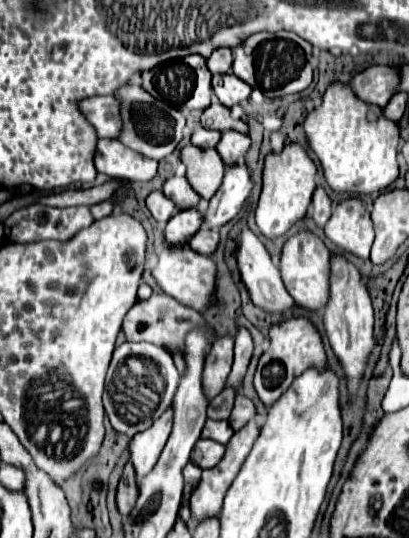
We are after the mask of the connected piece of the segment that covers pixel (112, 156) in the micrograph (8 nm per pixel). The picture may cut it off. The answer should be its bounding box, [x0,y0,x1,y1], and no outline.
[95,138,157,182]

